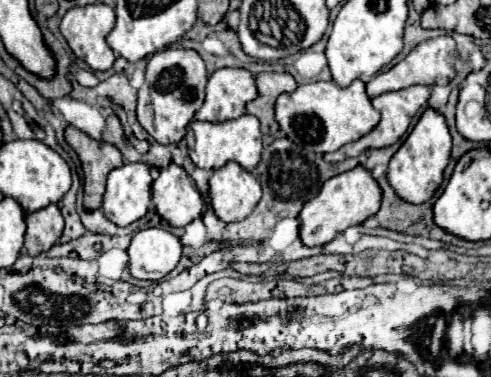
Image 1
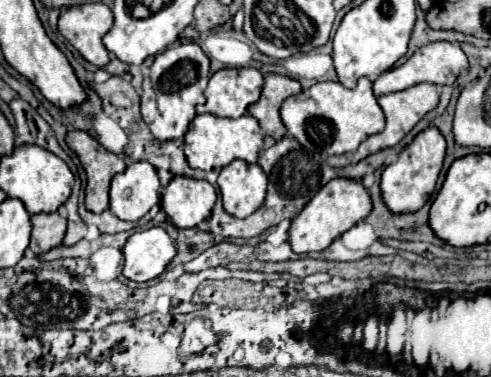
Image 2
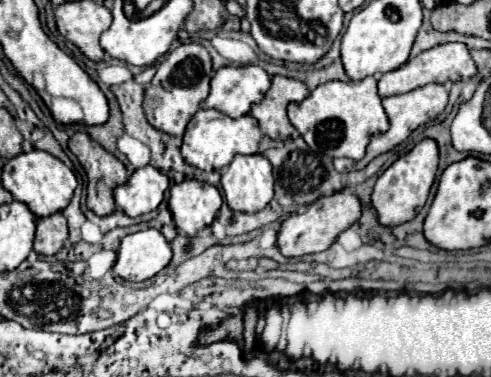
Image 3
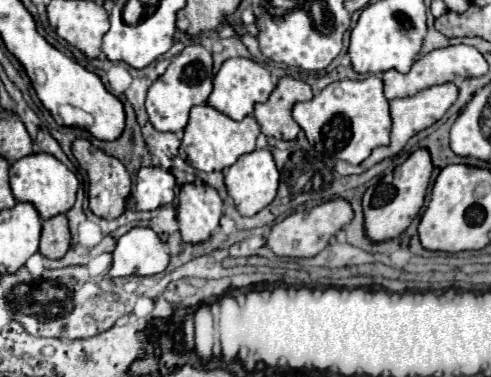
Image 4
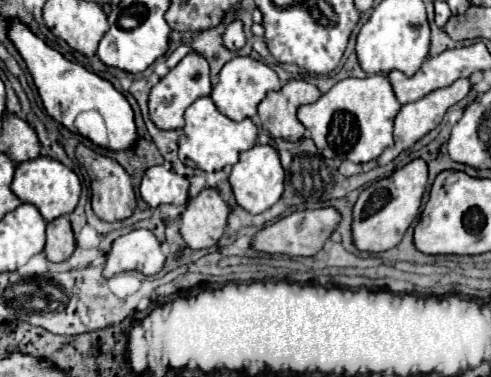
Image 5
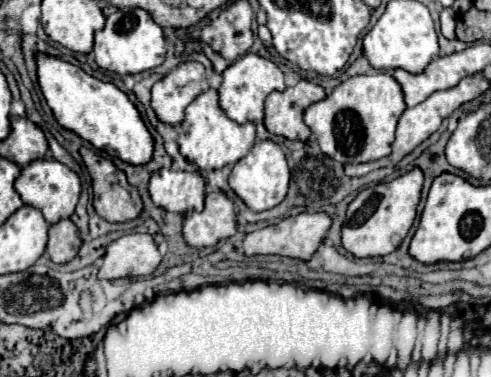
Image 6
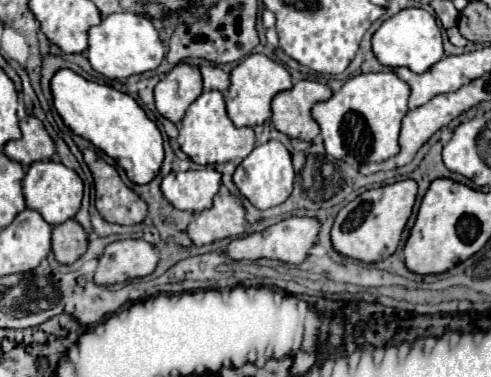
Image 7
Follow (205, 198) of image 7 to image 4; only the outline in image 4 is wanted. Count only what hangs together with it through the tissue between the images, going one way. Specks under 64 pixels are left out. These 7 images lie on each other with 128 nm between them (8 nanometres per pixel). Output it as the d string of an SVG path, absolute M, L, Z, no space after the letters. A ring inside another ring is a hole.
M146 166L138 170L136 186L126 202L132 210L156 210L158 206L174 200L174 186L176 178L168 170Z

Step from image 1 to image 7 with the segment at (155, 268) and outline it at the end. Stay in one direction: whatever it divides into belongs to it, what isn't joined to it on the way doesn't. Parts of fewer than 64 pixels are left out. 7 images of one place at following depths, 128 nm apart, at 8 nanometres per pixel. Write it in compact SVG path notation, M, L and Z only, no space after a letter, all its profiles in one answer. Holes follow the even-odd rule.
M138 238L118 240L106 246L94 282L100 286L118 284L132 278L142 278L154 272L158 264L158 252L152 244Z

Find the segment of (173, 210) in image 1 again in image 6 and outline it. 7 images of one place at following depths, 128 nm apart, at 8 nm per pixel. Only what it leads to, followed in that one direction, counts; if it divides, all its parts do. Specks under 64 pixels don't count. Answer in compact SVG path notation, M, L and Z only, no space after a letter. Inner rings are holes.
M208 190L202 212L190 212L184 218L184 240L192 248L216 246L218 240L236 234L236 210L222 190Z

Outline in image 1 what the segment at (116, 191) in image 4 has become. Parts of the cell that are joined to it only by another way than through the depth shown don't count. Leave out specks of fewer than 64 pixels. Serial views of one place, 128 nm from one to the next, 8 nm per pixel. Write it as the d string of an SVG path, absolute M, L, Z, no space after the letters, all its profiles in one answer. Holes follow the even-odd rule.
M68 126L64 136L82 162L84 206L88 210L96 210L102 206L108 172L122 166L120 150L114 144L108 144L104 140L90 138L86 132L82 132L74 126Z

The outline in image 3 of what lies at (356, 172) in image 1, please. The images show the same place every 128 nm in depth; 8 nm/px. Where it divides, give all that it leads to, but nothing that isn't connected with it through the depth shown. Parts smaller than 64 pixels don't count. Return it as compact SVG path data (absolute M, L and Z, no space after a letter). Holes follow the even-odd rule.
M342 190L332 196L320 196L314 204L308 206L302 214L290 214L278 232L278 248L288 258L300 258L304 254L314 254L326 250L340 232L350 228L360 218L360 200L352 190Z

